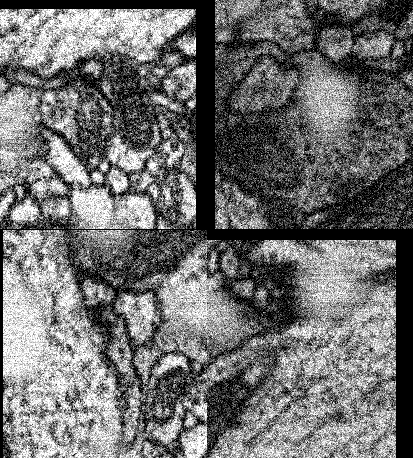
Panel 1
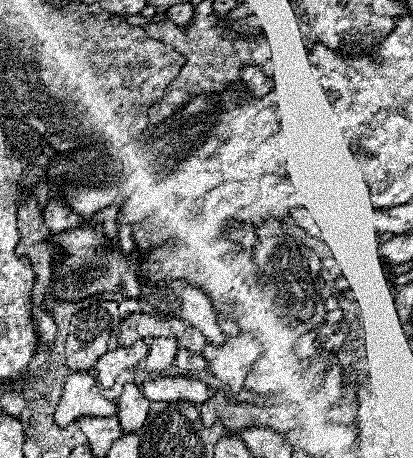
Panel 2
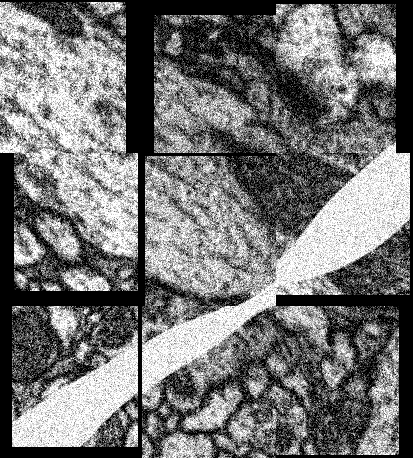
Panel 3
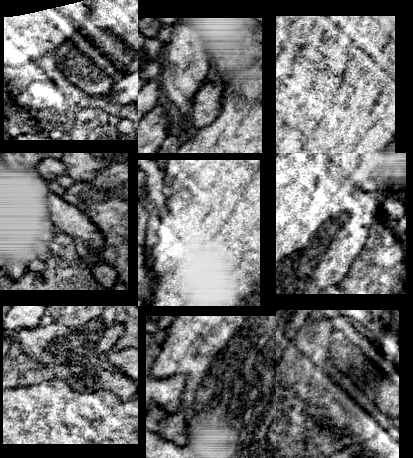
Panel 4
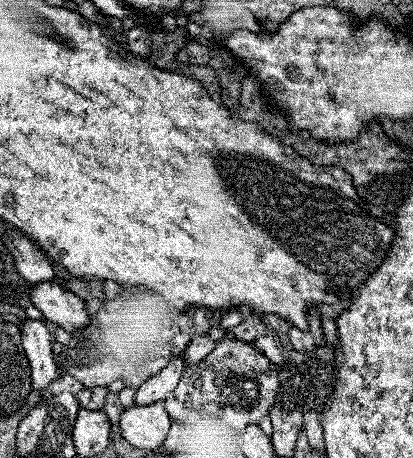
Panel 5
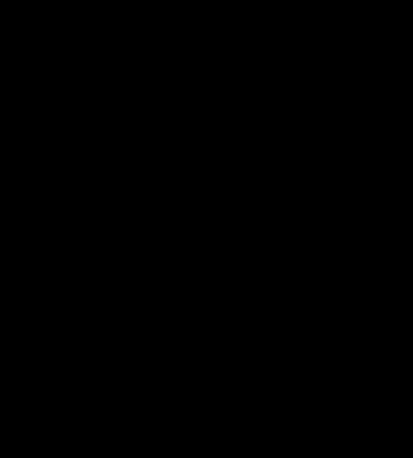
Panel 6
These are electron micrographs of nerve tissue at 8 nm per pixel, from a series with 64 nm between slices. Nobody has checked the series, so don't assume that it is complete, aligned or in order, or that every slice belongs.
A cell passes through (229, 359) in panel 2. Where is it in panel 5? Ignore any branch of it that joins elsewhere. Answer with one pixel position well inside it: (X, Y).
(145, 427)

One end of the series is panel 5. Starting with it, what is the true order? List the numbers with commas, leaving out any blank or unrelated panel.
5, 3, 4, 1, 2

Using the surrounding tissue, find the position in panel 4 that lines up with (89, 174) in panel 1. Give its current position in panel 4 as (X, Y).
(64, 196)

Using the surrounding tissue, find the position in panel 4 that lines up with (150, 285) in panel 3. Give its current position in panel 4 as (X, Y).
(153, 204)

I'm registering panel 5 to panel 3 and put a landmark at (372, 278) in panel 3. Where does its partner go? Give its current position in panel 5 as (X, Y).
(324, 245)

